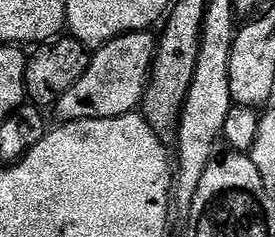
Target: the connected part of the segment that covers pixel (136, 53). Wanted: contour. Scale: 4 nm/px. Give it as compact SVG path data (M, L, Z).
M151 30L126 33L95 48L86 73L54 105L57 120L73 123L83 119L113 119L131 115L144 102L144 90L156 56L157 36Z

